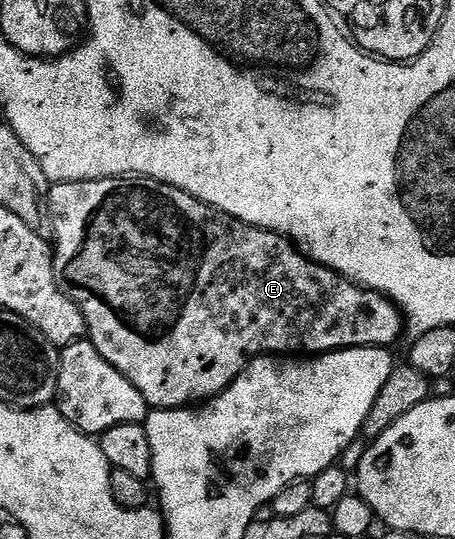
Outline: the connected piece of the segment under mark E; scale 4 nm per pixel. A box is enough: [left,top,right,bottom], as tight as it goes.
[48,176,405,410]

